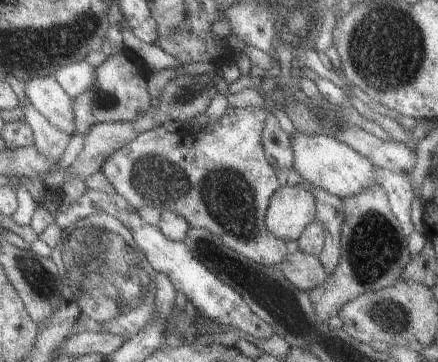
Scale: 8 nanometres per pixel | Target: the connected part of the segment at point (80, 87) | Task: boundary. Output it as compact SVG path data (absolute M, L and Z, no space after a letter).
M72 62L72 64L63 64L54 69L54 78L58 84L66 91L71 99L76 98L80 92L92 88L94 82L94 70L96 67L88 63Z

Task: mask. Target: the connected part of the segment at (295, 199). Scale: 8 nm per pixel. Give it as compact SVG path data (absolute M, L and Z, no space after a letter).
M308 183L278 187L264 216L268 232L285 242L298 240L304 227L315 219L316 203Z

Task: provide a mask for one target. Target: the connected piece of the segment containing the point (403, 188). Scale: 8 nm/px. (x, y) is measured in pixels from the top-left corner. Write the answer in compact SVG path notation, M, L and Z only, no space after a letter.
M382 166L374 168L376 168L376 182L386 192L390 210L400 222L404 234L410 236L414 232L414 224L410 219L410 206L415 197L410 179L403 173L392 172Z

